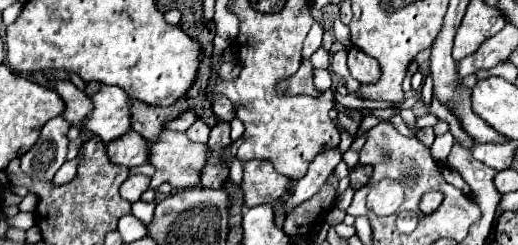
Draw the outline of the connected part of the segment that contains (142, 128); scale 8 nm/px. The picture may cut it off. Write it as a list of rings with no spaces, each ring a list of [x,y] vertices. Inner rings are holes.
[[[133,99],[133,109],[131,109],[133,131],[143,135],[147,141],[157,141],[159,135],[167,129],[165,125],[177,119],[177,115],[181,115],[183,111],[185,111],[183,99],[175,101],[171,107],[153,107]]]

